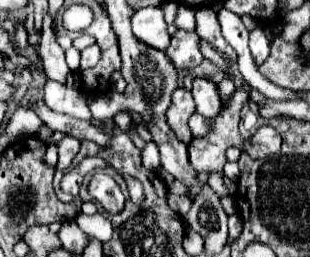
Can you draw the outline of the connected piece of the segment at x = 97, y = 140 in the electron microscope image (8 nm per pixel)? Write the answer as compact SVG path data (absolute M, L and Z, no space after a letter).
M38 102L34 106L34 112L38 114L38 118L50 128L50 130L60 130L64 134L70 134L78 140L92 140L94 144L98 144L100 148L108 148L110 146L110 136L102 130L102 128L96 128L92 126L90 122L86 120L78 120L78 118L72 118L68 114L58 114L58 112L52 112L46 108L44 102Z

